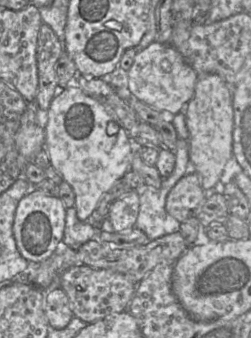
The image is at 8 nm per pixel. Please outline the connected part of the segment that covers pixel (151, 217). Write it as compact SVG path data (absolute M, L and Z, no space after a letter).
M185 114L175 115L172 124L178 137L174 151L174 169L169 177L163 178L160 188L146 185L139 192L139 211L135 227L144 232L151 241L167 234L180 232L181 223L166 212L165 203L169 191L186 175L189 162L189 156L186 156L189 132Z

